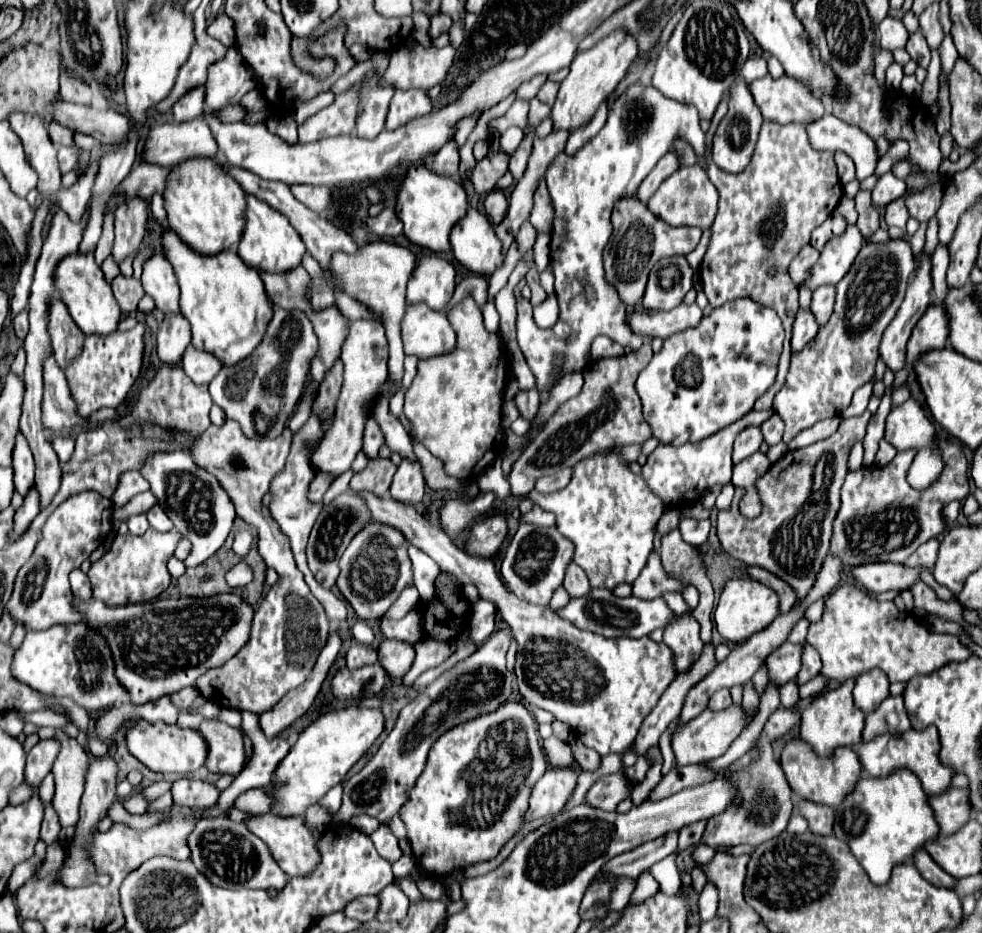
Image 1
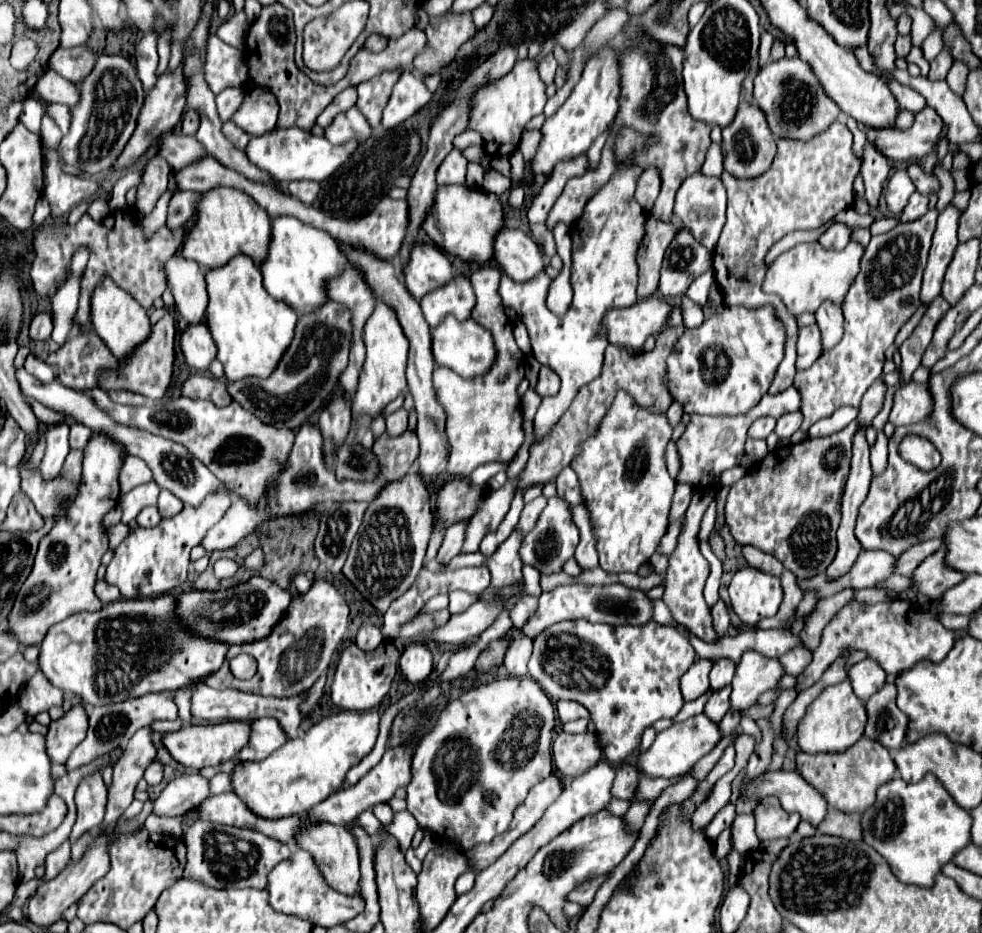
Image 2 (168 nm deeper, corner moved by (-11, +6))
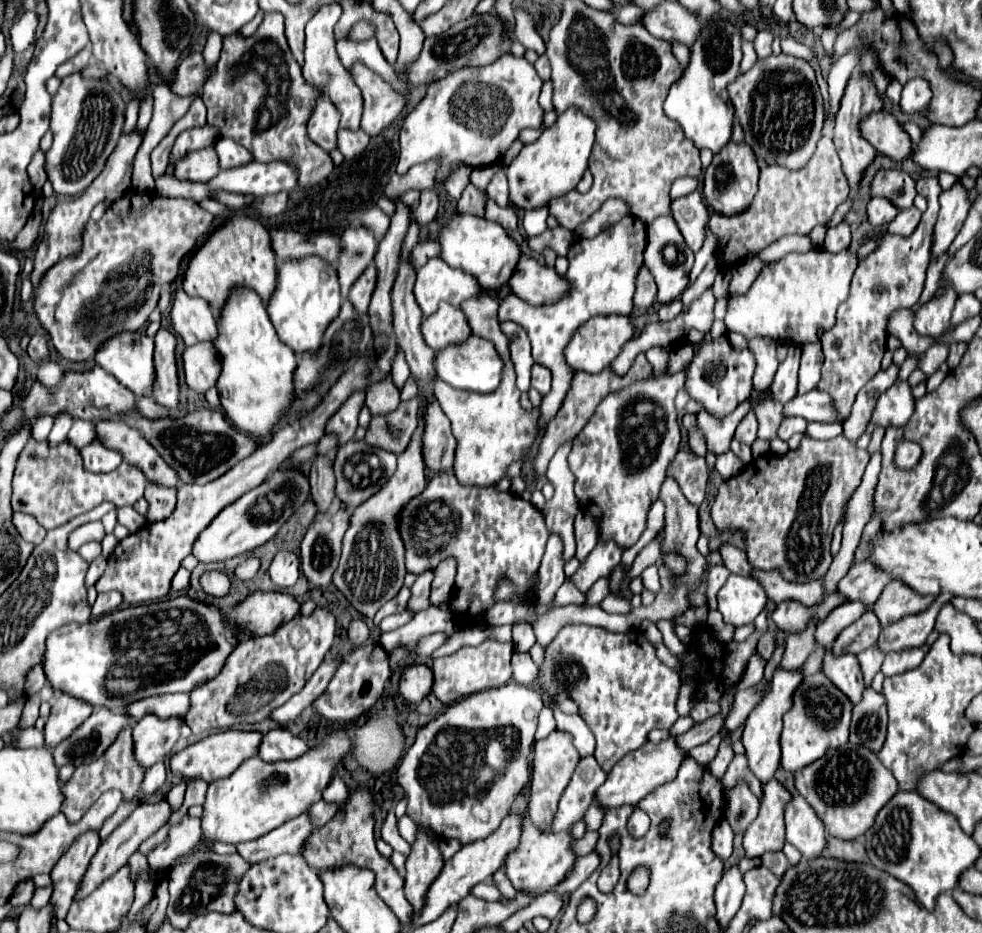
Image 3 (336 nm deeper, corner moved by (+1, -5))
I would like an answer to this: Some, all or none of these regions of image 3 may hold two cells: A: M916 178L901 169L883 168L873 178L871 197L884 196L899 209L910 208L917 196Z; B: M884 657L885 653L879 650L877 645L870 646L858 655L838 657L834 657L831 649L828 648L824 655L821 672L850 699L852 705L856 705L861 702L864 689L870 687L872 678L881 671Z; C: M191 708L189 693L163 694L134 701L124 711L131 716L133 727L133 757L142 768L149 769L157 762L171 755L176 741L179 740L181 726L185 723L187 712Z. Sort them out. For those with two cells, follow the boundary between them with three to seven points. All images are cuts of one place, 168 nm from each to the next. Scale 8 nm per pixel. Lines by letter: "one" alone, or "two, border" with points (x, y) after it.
A: one
B: two, border (857, 655), (856, 659), (862, 678), (867, 686)
C: two, border (184, 721), (179, 716), (168, 716), (162, 719), (153, 714), (147, 714), (134, 722)

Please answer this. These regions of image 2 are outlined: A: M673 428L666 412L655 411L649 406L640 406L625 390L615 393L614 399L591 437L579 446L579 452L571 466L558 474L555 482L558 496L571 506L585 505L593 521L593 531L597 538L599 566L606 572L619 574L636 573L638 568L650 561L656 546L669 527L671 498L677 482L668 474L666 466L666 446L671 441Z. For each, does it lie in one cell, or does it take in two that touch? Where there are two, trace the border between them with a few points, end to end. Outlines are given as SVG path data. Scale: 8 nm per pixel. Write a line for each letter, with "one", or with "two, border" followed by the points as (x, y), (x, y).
A: two, border (571, 466), (579, 482), (583, 503)

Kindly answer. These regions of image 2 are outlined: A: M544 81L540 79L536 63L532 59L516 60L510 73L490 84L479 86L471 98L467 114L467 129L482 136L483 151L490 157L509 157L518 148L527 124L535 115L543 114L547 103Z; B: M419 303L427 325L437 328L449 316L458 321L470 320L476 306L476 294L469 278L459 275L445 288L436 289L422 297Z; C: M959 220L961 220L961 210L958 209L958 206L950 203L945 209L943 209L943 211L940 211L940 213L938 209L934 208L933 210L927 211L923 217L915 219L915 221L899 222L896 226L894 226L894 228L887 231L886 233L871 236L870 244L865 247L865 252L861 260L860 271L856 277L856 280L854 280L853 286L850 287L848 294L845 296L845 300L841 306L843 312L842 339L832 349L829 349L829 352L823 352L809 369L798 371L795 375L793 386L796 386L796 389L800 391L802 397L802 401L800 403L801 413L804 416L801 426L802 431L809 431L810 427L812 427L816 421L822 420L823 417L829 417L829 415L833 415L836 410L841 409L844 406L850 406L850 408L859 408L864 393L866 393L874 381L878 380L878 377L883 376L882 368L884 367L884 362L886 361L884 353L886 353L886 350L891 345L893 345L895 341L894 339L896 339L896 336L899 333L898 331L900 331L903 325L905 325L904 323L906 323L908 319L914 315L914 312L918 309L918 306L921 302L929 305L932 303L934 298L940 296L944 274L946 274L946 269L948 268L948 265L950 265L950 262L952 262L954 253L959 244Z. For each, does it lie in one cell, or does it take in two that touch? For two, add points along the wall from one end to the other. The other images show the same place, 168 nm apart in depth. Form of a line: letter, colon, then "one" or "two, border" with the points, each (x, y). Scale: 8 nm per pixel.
A: one
B: one
C: two, border (939, 213), (936, 218), (928, 257), (922, 274), (919, 297), (921, 301)

